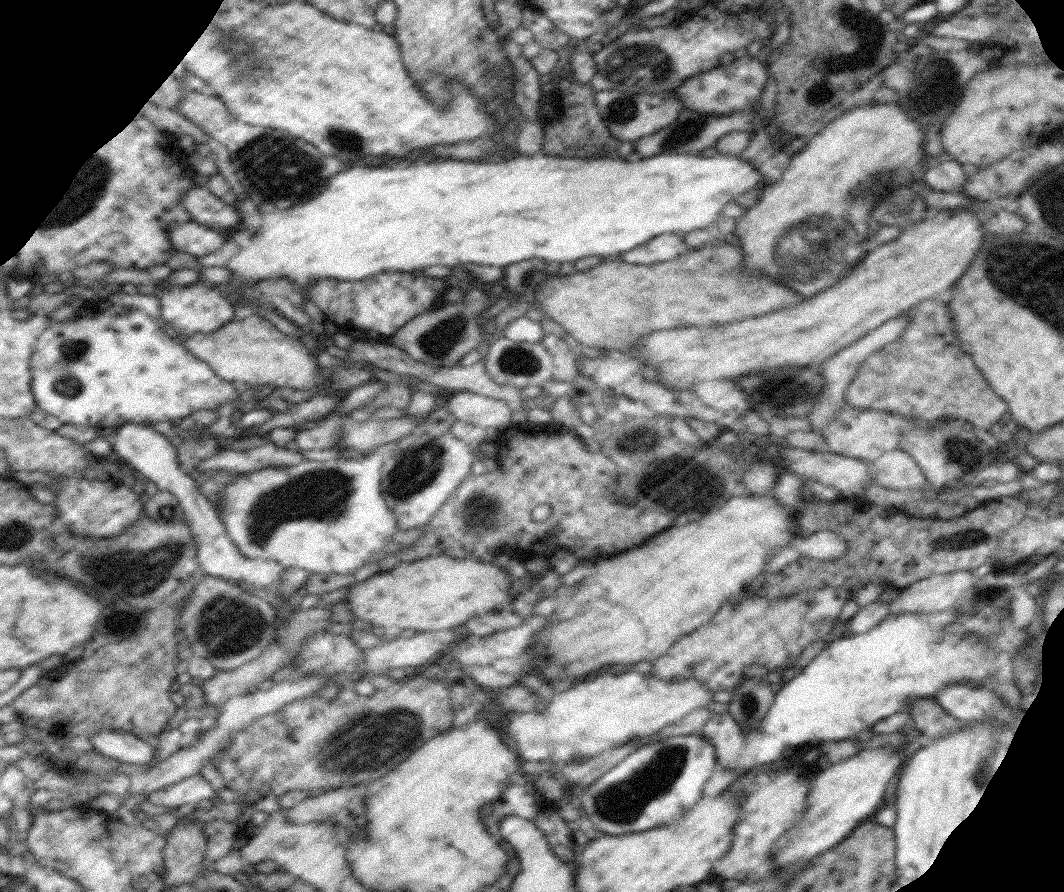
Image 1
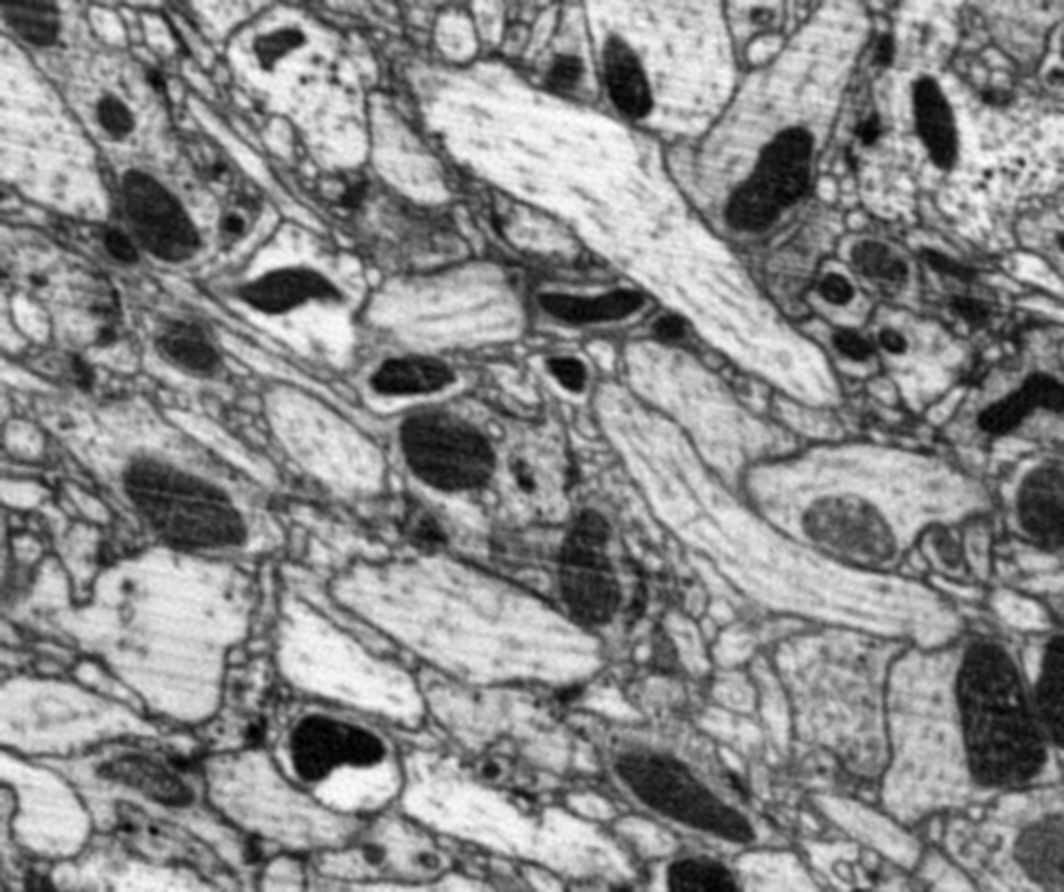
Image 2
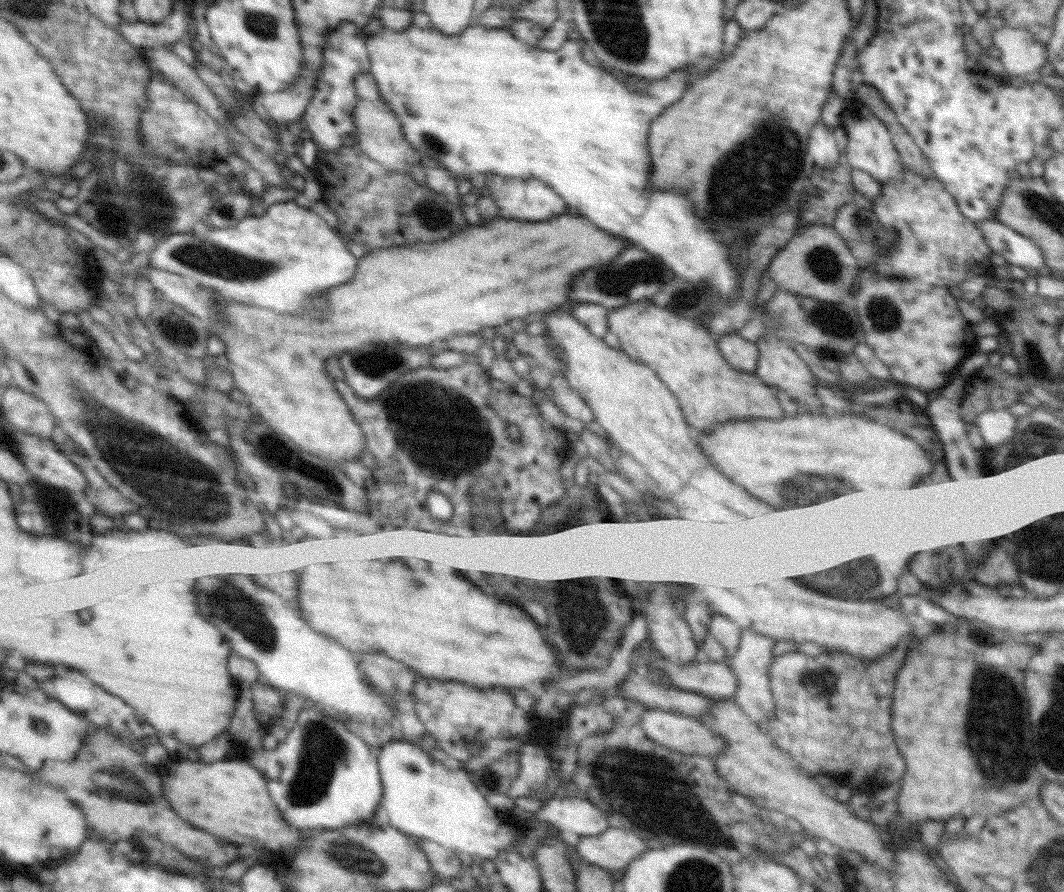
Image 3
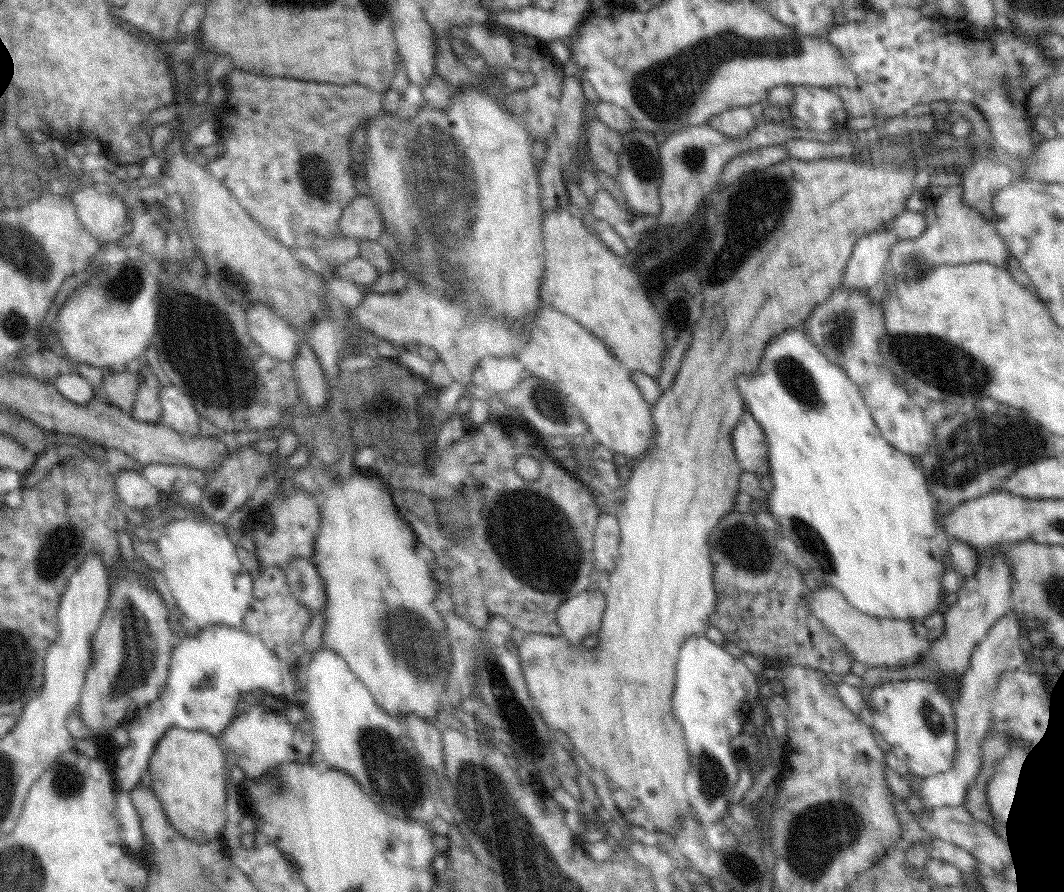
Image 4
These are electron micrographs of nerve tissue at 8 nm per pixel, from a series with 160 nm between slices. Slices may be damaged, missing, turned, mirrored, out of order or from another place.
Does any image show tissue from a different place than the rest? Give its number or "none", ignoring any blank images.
none

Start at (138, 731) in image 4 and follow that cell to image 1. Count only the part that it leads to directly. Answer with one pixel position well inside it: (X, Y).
(658, 784)

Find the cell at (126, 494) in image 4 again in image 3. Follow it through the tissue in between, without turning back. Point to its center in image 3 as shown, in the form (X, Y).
(522, 878)

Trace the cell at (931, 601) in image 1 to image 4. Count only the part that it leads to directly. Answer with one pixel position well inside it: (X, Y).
(147, 407)

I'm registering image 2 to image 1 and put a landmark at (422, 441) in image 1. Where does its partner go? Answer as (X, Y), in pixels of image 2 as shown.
(463, 360)

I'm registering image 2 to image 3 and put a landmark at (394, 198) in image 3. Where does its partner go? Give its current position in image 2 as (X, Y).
(396, 216)

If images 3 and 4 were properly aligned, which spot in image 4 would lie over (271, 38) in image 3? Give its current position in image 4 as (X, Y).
(926, 704)

